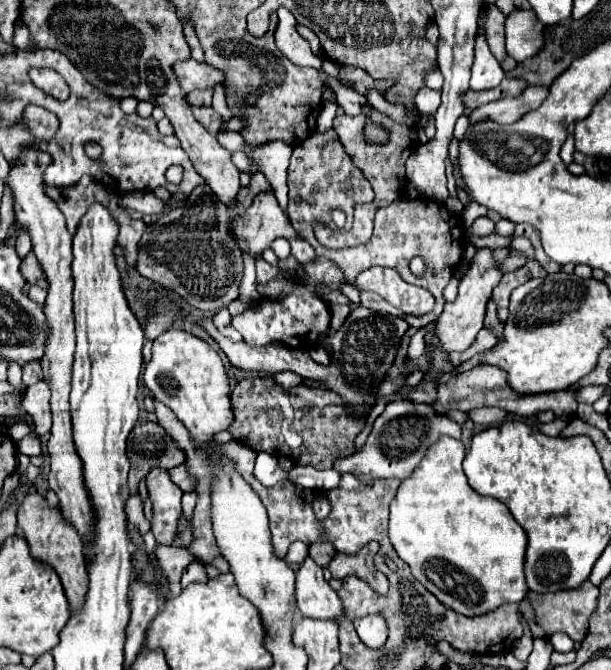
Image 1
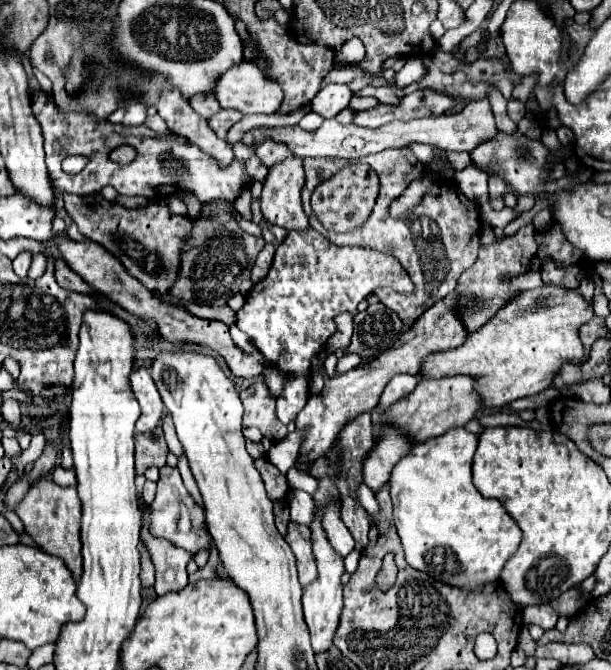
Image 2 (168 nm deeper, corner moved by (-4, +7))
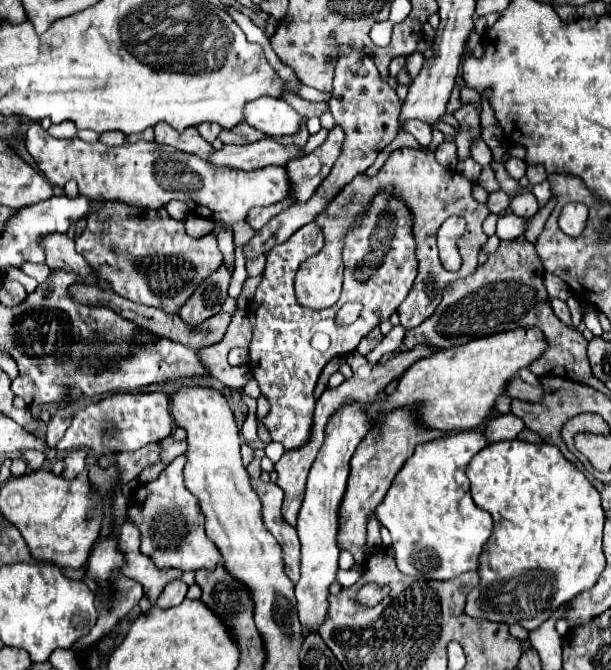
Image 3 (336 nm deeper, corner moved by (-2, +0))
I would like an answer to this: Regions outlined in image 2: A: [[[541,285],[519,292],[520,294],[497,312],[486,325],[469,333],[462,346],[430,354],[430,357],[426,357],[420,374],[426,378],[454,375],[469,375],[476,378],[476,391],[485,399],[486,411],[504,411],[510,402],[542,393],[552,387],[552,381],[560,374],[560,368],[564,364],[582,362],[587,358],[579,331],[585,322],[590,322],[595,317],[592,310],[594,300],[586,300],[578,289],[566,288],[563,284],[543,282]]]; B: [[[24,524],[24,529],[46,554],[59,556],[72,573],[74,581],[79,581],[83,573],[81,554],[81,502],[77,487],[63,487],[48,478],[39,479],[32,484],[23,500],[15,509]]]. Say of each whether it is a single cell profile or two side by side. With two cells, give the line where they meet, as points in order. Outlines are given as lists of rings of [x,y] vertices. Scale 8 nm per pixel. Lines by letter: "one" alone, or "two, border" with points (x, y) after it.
A: one
B: one

